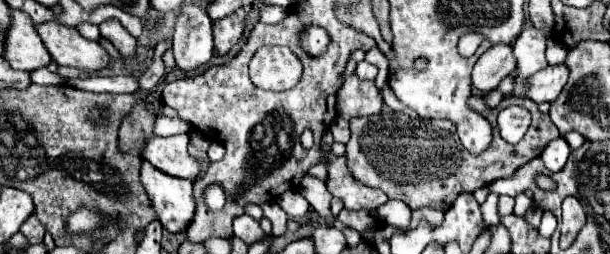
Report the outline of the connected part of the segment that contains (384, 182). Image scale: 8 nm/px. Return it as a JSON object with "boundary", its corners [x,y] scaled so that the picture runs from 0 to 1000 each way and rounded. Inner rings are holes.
{"boundary":[[[774,382],[770,413],[787,429],[787,445],[797,453],[807,500],[813,484],[813,453],[830,413],[862,421],[872,445],[872,484],[849,571],[826,563],[823,539],[816,539],[816,508],[810,508],[810,555],[803,587],[797,587],[797,602],[774,610],[757,579],[748,531],[738,531],[731,516],[711,516],[695,469],[675,469],[643,437],[630,437],[613,461],[580,461],[574,469],[577,539],[567,571],[574,673],[597,728],[626,744],[636,783],[659,783],[679,831],[692,815],[734,831],[754,760],[774,760],[784,736],[803,728],[813,705],[839,697],[856,650],[882,618],[905,547],[918,539],[911,492],[902,476],[902,453],[885,445],[882,413],[875,413],[875,398],[869,390],[830,382],[816,421],[800,421],[793,406],[793,382]]]}

